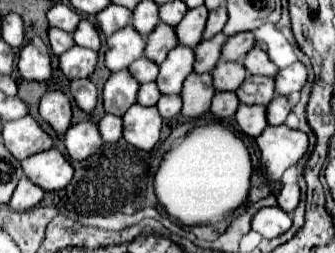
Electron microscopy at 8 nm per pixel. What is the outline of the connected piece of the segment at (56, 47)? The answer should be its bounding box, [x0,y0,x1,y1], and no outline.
[48,29,74,55]

